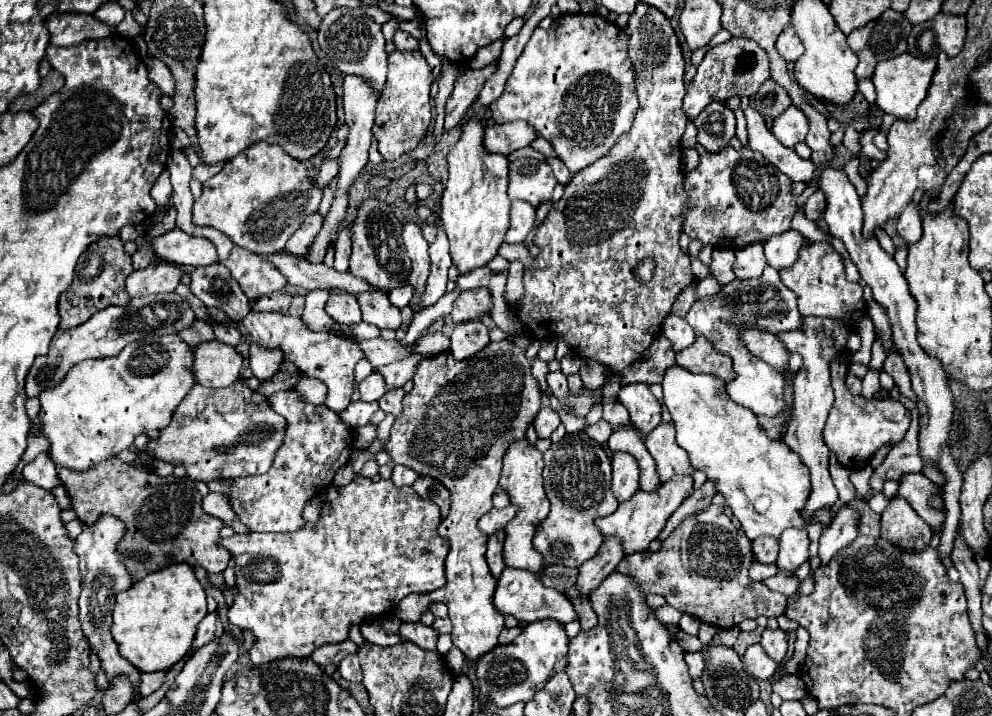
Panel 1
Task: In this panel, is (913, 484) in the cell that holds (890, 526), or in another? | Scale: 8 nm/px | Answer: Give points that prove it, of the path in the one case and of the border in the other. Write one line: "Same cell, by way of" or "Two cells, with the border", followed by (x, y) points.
Two cells, with the border (896, 496), (906, 499), (909, 505), (915, 509), (917, 515), (934, 529), (934, 533)

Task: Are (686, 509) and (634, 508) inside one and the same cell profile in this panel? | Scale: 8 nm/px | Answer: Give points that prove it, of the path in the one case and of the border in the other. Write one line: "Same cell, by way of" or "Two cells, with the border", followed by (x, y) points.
Two cells, with the border (657, 538), (659, 533), (662, 533), (662, 530), (665, 528), (667, 521), (672, 517), (672, 514), (688, 500), (694, 491)

